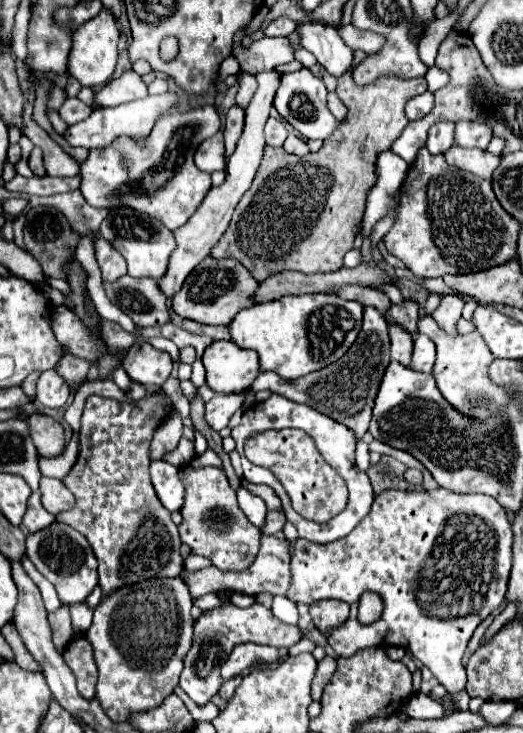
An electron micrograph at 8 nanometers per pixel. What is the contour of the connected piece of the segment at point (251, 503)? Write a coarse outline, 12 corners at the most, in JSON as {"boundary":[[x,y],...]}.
{"boundary":[[238,491],[240,507],[258,529],[262,529],[266,513],[264,501]]}

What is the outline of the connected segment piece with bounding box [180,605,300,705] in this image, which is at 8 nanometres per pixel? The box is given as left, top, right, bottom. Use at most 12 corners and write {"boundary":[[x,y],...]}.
{"boundary":[[262,605],[206,611],[194,623],[180,687],[206,705],[236,645],[292,647],[300,629]]}

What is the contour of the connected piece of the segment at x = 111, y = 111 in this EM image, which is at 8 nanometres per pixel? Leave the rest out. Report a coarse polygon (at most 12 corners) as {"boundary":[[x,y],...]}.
{"boundary":[[174,93],[96,109],[68,127],[74,147],[98,149],[118,135],[146,137],[178,107]]}

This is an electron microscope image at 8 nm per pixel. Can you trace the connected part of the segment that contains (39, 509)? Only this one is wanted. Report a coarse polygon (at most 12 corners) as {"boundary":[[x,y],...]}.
{"boundary":[[40,491],[28,499],[22,527],[26,533],[54,521],[40,501]]}

